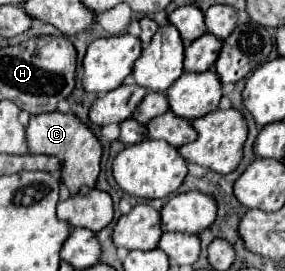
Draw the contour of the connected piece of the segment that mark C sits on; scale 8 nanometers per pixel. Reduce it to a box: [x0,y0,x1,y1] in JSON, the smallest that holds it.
[27,113,103,195]

